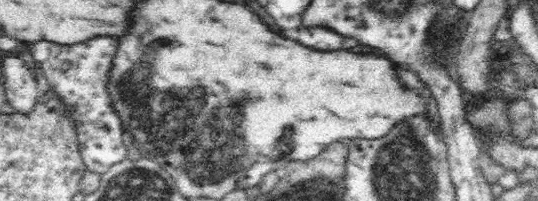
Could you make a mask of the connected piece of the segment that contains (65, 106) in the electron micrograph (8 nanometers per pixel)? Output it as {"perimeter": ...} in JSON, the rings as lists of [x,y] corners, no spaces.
{"perimeter":[[[97,34],[96,37],[72,45],[40,39],[28,45],[33,59],[42,68],[47,83],[54,90],[57,99],[60,99],[61,109],[72,120],[81,161],[87,170],[98,175],[107,173],[115,164],[127,159],[128,137],[119,113],[109,100],[111,71],[118,53],[116,49],[122,44],[118,43],[122,39],[116,37],[120,36]]]}

